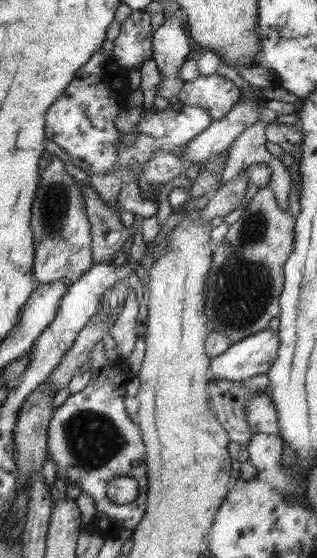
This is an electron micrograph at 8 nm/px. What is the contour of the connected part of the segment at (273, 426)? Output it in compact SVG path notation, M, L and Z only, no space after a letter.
M266 392L250 397L246 413L251 436L254 436L254 434L276 434L280 437L278 415L272 399L268 397Z

